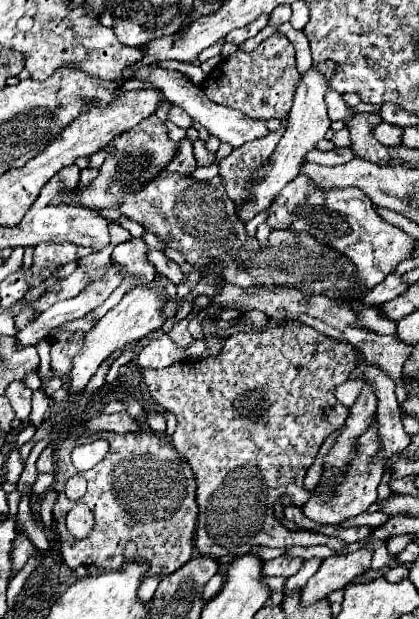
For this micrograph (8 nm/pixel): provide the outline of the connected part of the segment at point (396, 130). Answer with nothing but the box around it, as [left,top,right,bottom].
[373,122,401,146]

